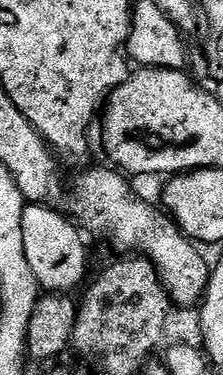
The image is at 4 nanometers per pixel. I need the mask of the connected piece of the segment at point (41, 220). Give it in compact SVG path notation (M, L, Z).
M27 203L26 209L24 210L24 254L28 258L28 266L32 266L32 274L36 274L38 279L39 289L45 290L50 294L70 294L73 293L73 288L81 282L82 279L86 276L86 244L82 239L84 239L83 233L79 231L76 227L73 219L67 218L65 215L61 216L60 213L54 209L54 206L47 206L46 204L31 204Z

